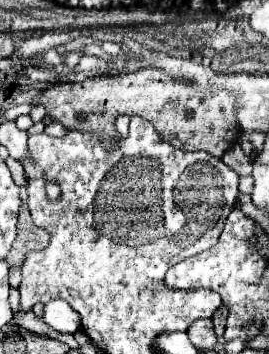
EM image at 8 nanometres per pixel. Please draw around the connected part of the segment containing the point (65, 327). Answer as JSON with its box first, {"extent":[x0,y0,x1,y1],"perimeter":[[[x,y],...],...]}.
{"extent":[43,301,81,333],"perimeter":[[[49,301],[43,309],[43,321],[61,333],[77,333],[81,329],[79,313],[75,313],[65,301]]]}

